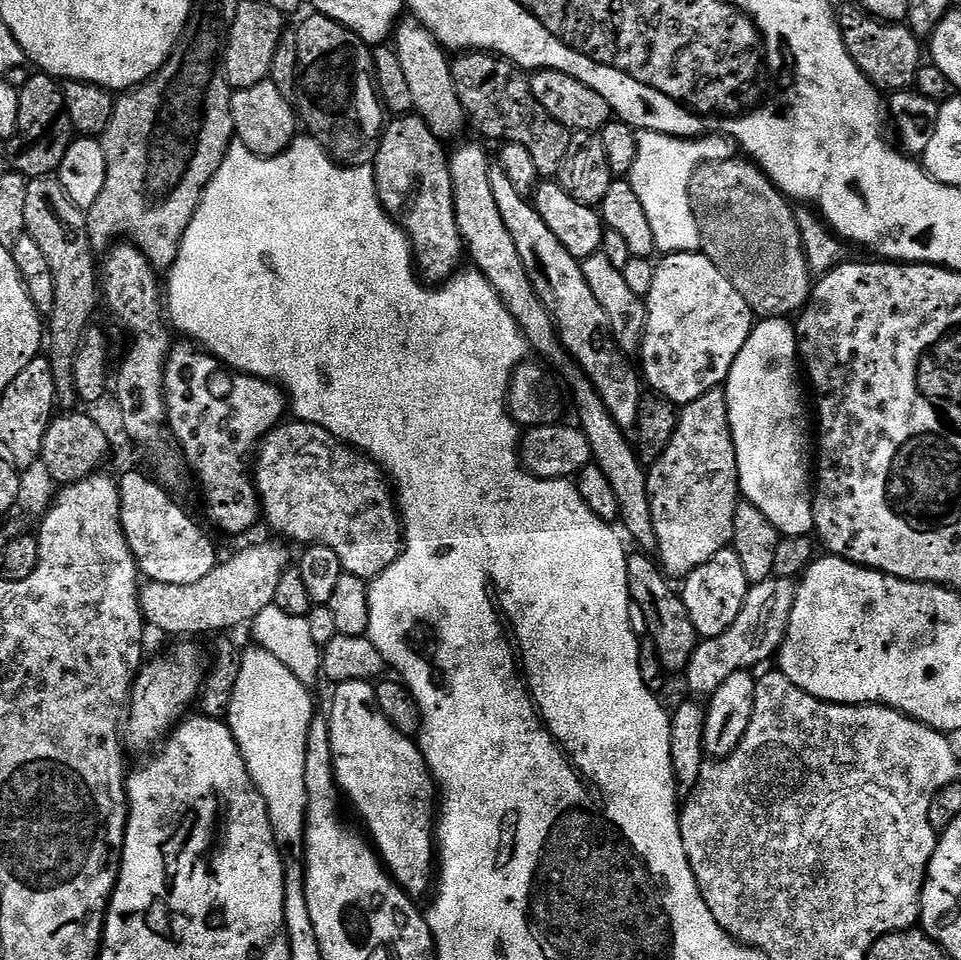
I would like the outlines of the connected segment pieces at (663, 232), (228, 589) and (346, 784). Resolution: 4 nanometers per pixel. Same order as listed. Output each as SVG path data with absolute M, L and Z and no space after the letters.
M609 122L602 130L602 143L606 150L606 158L610 158L613 177L627 177L627 172L632 168L630 183L634 186L634 194L638 194L638 202L642 202L642 210L646 210L646 218L650 218L650 230L654 230L657 249L664 254L697 251L700 248L700 231L688 193L688 187L696 171L706 160L703 148L696 146L697 141L682 136L667 136L661 132L641 131L638 135L637 129L629 124Z
M252 544L249 548L244 548L241 552L236 553L232 560L217 563L214 570L210 570L210 574L206 574L206 578L201 578L199 582L194 582L191 586L170 586L166 582L154 582L153 580L148 580L147 583L141 587L140 590L140 609L144 615L145 621L149 625L152 624L160 632L165 632L168 636L180 636L176 638L196 638L192 636L200 636L203 632L220 632L216 634L224 634L227 628L240 628L243 626L251 625L254 618L258 618L258 614L262 614L262 610L266 610L266 606L276 603L276 595L278 594L278 586L282 582L284 577L284 571L290 567L290 560L288 560L288 552L280 544Z
M367 680L335 685L332 696L332 712L327 713L332 747L332 769L336 786L343 799L352 803L354 811L364 823L363 831L370 837L388 875L413 898L424 896L434 884L433 862L438 856L438 840L434 833L438 828L438 789L432 779L428 762L420 752L420 745L413 737L403 736L382 714L376 701L376 689Z

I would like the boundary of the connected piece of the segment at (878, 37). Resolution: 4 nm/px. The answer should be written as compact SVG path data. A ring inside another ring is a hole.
M855 3L839 5L838 23L842 42L854 58L858 70L871 84L889 93L902 92L911 89L916 83L916 75L922 66L920 60L921 37L909 30L907 23L877 20L863 8L856 7Z

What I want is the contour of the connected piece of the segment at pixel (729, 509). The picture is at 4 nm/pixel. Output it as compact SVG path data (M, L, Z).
M723 387L679 409L674 438L647 474L658 563L669 578L689 576L702 562L710 562L718 550L731 545L736 505L742 500Z

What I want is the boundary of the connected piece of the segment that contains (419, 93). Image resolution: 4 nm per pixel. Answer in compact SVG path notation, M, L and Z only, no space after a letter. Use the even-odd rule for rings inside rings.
M415 18L401 19L396 25L394 47L398 62L402 62L410 94L414 98L415 115L424 120L426 126L430 126L430 130L440 141L449 142L448 140L454 139L463 130L464 124L466 128L466 117L458 98L458 90L454 86L449 53L436 41L432 32L426 30Z

